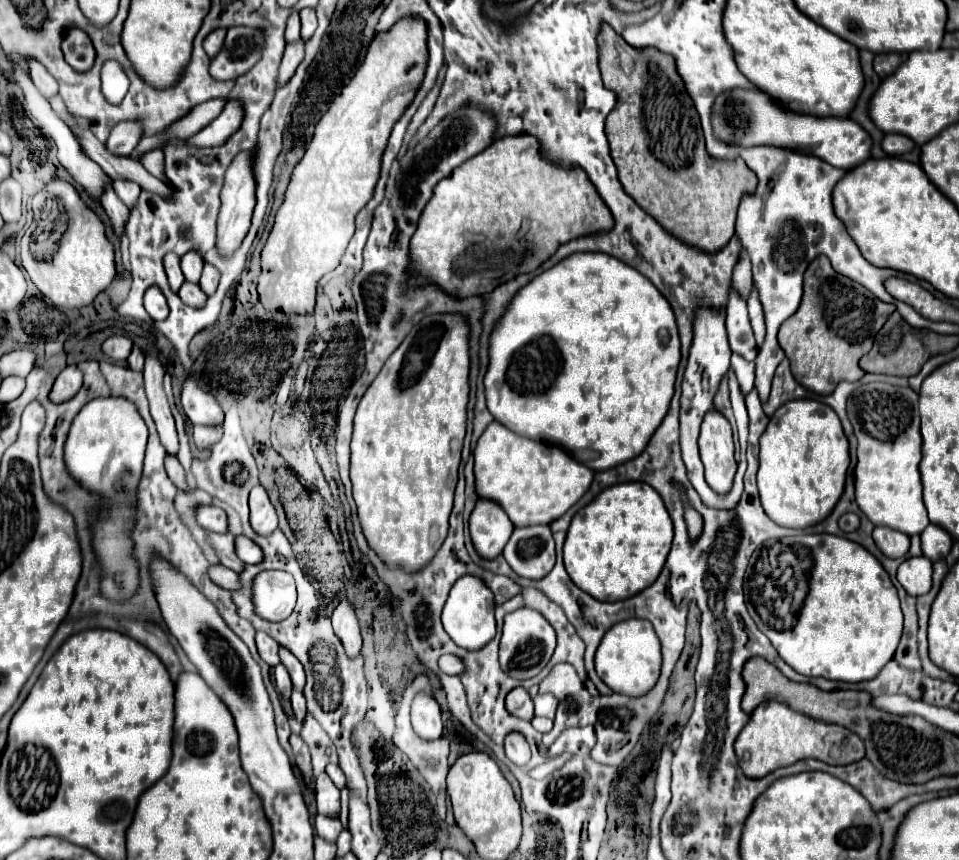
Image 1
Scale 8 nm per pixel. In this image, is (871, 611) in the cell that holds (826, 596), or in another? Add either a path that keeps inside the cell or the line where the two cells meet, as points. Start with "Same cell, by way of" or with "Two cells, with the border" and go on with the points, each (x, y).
Same cell, by way of (849, 607)

